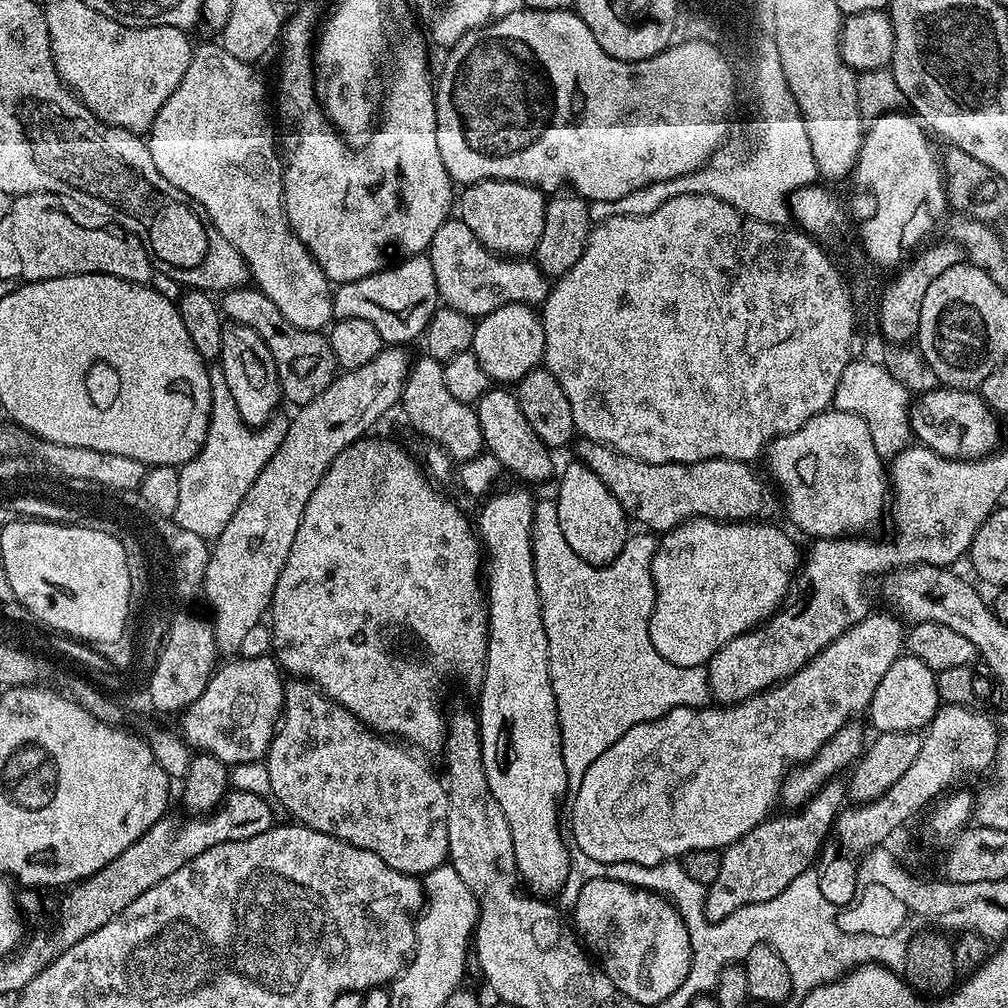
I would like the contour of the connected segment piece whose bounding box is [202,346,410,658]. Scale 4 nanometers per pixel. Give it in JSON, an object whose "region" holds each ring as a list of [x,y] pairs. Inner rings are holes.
{"region":[[[385,346],[378,354],[378,358],[374,358],[374,362],[366,362],[366,366],[358,366],[341,371],[336,379],[332,381],[330,386],[326,386],[326,390],[322,390],[322,394],[318,394],[318,398],[314,398],[310,402],[299,405],[295,409],[296,417],[293,415],[288,421],[288,429],[286,430],[286,438],[282,438],[282,446],[278,446],[278,450],[274,450],[274,458],[270,458],[270,462],[266,462],[266,466],[262,470],[262,474],[258,474],[258,478],[254,478],[254,482],[250,486],[248,493],[242,498],[242,502],[238,506],[238,510],[234,510],[234,518],[230,518],[230,522],[226,522],[226,530],[222,530],[219,536],[215,537],[214,543],[210,548],[208,565],[206,566],[206,580],[202,591],[203,598],[208,599],[208,604],[212,607],[212,616],[210,615],[210,623],[214,630],[214,638],[216,639],[216,650],[221,657],[232,658],[237,655],[242,646],[242,638],[246,638],[246,634],[250,634],[250,630],[254,630],[256,624],[261,623],[260,616],[269,611],[272,606],[272,595],[274,594],[274,586],[278,582],[278,574],[282,574],[282,566],[286,566],[286,558],[290,554],[290,546],[294,542],[294,534],[298,534],[298,522],[302,522],[302,514],[306,510],[306,502],[310,502],[310,494],[314,494],[314,486],[318,486],[318,482],[326,474],[326,470],[334,462],[334,458],[338,458],[338,454],[342,454],[344,448],[350,447],[356,441],[365,439],[369,435],[368,432],[392,407],[400,404],[400,395],[404,389],[404,383],[408,377],[408,369],[410,367],[410,359],[403,347]]]}

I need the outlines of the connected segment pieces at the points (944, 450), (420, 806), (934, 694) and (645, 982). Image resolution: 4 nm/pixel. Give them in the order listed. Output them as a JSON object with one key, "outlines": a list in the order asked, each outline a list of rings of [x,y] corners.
{"outlines":[[[[935,386],[913,399],[910,404],[910,423],[913,437],[923,447],[955,460],[976,460],[995,452],[1000,440],[997,413],[980,397],[979,391]]],[[[292,678],[285,683],[284,711],[280,714],[280,722],[276,725],[276,733],[270,742],[266,757],[268,773],[270,774],[271,799],[277,805],[280,803],[292,815],[292,818],[295,818],[304,827],[313,828],[322,834],[330,834],[347,844],[370,850],[370,854],[378,854],[378,858],[382,858],[382,862],[386,862],[386,866],[404,872],[407,876],[417,878],[433,872],[436,868],[441,868],[448,860],[448,790],[445,781],[441,777],[439,780],[435,770],[423,759],[427,760],[423,755],[413,751],[411,747],[405,746],[387,735],[372,731],[354,713],[343,708],[341,704],[334,703],[331,698],[324,695],[315,684],[303,678]]],[[[901,654],[894,662],[894,666],[890,666],[890,670],[886,670],[886,675],[882,677],[882,682],[878,682],[878,690],[874,690],[870,713],[872,712],[872,724],[876,727],[875,731],[877,733],[914,732],[927,729],[928,725],[932,723],[932,719],[936,716],[936,710],[939,707],[941,707],[941,702],[938,698],[936,673],[933,672],[930,666],[926,666],[926,662],[907,654]]],[[[615,878],[599,879],[586,881],[576,896],[576,909],[570,920],[577,937],[626,998],[634,998],[634,1002],[642,1002],[645,1006],[654,1006],[670,998],[670,994],[686,982],[686,974],[691,970],[690,934],[686,922],[676,912],[671,900],[658,892],[648,892]]]]}

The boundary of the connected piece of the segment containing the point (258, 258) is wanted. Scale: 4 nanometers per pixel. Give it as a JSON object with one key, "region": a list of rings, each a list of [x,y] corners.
{"region":[[[219,43],[204,44],[201,48],[199,45],[192,53],[191,69],[182,78],[178,90],[174,90],[174,94],[170,94],[170,98],[166,98],[162,110],[158,110],[158,118],[154,118],[146,136],[146,143],[154,158],[154,166],[158,166],[158,174],[162,174],[162,178],[166,178],[166,182],[170,182],[170,186],[182,190],[182,194],[186,194],[193,205],[200,207],[201,204],[205,214],[212,219],[209,220],[211,227],[216,228],[218,234],[222,234],[222,238],[226,238],[226,242],[230,242],[230,246],[234,246],[234,250],[238,250],[238,254],[242,254],[248,267],[251,283],[259,288],[262,294],[266,294],[266,298],[270,298],[270,302],[274,302],[274,306],[278,306],[278,310],[282,310],[286,322],[314,332],[323,329],[333,319],[332,294],[334,288],[326,278],[324,271],[318,266],[318,262],[314,262],[310,250],[306,250],[306,246],[302,246],[302,242],[294,234],[284,213],[284,166],[280,163],[278,136],[274,131],[273,121],[270,119],[270,92],[269,89],[268,92],[264,89],[264,80],[255,72],[256,70],[253,65],[234,58],[234,54],[226,54],[226,50],[221,48]]]}

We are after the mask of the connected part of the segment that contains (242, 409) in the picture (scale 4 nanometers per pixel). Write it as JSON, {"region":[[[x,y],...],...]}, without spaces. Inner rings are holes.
{"region":[[[225,323],[222,330],[222,350],[219,364],[226,374],[226,386],[230,386],[230,394],[234,397],[234,406],[238,406],[238,414],[250,428],[258,428],[265,424],[282,404],[282,393],[278,374],[274,370],[274,358],[270,358],[270,350],[266,350],[266,342],[250,330],[250,326]]]}

